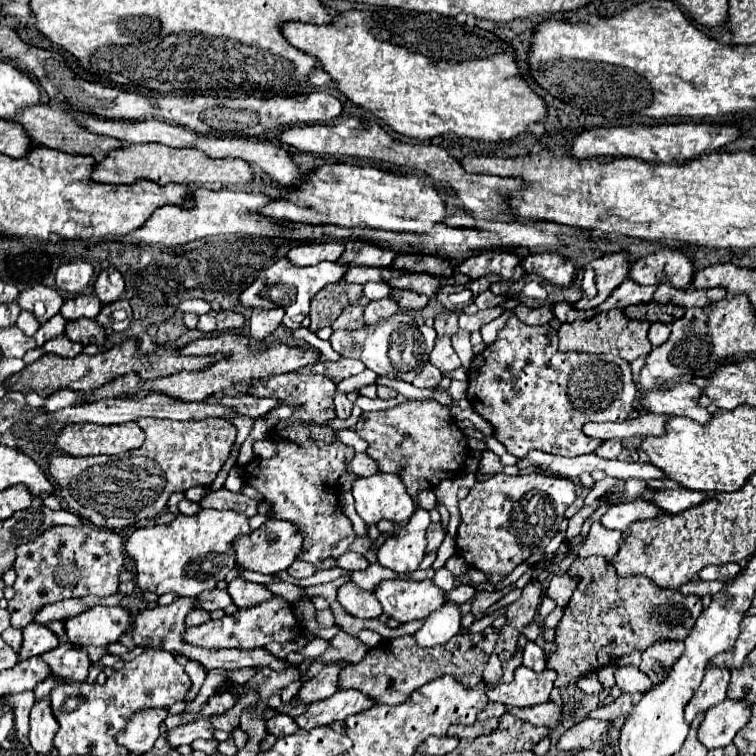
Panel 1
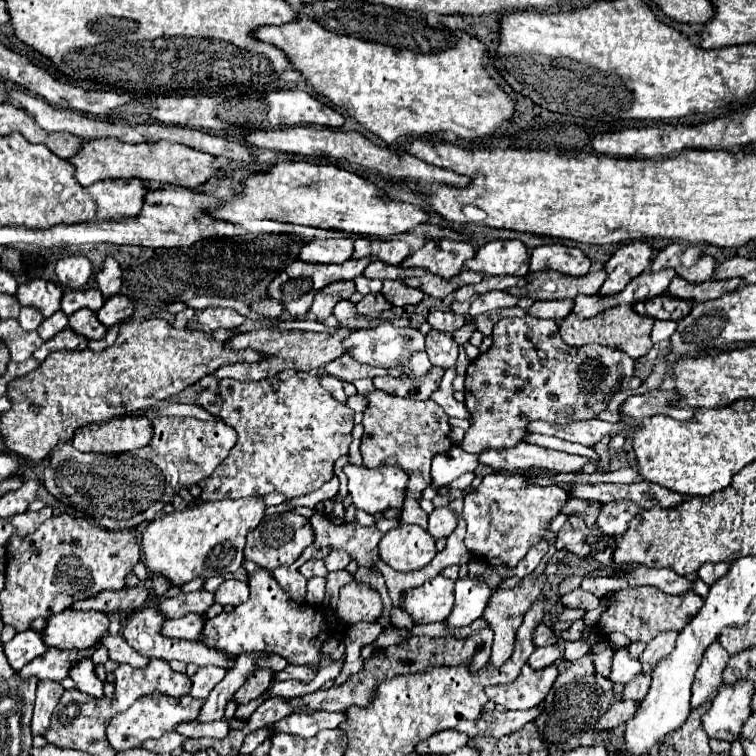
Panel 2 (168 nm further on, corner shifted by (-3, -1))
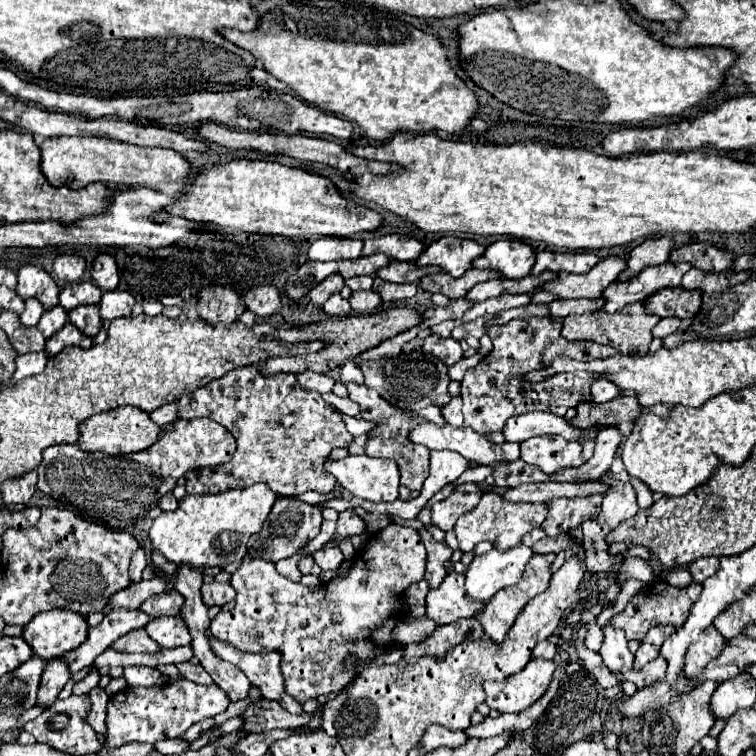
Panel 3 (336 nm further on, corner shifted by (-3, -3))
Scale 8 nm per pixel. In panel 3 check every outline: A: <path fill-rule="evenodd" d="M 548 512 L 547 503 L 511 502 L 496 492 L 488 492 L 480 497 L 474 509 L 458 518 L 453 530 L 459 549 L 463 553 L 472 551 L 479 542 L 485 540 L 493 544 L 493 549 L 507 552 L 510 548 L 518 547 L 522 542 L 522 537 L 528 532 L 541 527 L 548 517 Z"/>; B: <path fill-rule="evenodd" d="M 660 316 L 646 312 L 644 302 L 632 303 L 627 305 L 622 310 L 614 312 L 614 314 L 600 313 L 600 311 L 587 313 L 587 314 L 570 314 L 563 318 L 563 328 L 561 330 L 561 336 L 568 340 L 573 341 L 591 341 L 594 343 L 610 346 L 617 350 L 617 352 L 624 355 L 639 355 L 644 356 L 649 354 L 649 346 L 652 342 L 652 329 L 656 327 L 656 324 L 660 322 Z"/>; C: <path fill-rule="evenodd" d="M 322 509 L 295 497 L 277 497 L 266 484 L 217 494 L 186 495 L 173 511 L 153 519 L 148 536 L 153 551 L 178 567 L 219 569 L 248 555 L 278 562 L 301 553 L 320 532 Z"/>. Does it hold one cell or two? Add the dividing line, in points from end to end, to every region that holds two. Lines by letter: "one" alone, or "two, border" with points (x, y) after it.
A: one
B: one
C: two, border (277, 497), (271, 505), (262, 527), (247, 540), (247, 554)

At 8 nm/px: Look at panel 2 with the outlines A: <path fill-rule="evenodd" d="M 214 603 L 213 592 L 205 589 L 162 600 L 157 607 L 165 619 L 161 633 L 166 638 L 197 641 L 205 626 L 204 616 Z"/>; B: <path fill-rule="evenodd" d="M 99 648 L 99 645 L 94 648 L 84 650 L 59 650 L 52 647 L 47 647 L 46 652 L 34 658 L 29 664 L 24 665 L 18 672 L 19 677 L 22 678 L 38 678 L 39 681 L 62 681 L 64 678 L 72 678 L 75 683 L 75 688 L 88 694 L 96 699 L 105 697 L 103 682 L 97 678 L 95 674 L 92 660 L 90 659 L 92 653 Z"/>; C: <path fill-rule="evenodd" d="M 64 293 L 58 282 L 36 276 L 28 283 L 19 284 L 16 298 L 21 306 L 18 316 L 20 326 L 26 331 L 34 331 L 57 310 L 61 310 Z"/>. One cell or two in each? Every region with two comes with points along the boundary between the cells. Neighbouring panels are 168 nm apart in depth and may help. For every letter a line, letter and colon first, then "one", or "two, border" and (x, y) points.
A: two, border (203, 616), (200, 613), (191, 612), (177, 618), (165, 619)
B: two, border (89, 658), (83, 657), (75, 662), (67, 671), (69, 676)
C: two, border (21, 307), (32, 305), (44, 316)

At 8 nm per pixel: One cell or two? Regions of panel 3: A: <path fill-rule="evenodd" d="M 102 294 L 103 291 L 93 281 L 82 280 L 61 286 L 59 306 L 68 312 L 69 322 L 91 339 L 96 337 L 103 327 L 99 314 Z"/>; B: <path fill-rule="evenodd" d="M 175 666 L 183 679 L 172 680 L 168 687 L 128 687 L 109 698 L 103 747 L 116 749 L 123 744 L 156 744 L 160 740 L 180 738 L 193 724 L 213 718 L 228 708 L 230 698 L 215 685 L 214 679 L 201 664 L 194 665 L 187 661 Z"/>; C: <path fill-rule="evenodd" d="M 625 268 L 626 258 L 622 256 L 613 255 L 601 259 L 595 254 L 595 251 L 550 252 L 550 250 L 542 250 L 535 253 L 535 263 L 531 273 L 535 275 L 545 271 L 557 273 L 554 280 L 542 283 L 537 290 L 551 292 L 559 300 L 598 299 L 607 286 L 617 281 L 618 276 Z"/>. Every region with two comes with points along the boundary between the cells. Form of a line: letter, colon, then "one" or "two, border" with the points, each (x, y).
A: two, border (98, 305), (95, 303), (80, 305), (68, 312)
B: two, border (183, 679), (186, 678), (205, 685), (214, 684)
C: two, border (601, 260), (585, 273), (557, 273)

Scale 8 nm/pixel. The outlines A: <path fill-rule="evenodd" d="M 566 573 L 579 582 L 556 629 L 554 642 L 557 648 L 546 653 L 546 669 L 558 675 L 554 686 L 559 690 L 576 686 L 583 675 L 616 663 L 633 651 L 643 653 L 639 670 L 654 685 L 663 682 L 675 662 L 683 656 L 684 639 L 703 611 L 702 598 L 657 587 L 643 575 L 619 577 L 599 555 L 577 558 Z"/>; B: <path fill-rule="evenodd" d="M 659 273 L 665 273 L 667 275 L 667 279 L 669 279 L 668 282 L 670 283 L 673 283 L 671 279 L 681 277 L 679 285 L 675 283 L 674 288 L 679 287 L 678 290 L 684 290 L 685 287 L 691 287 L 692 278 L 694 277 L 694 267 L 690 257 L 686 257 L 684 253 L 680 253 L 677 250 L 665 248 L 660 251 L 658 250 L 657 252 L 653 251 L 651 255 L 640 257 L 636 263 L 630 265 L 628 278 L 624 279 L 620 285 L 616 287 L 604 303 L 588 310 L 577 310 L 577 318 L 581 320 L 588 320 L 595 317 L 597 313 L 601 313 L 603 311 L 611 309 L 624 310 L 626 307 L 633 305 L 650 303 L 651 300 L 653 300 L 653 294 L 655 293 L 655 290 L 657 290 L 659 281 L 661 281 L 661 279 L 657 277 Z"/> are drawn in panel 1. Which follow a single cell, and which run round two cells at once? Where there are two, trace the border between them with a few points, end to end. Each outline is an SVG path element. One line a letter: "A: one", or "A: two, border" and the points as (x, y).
A: two, border (683, 641), (678, 639), (655, 641), (642, 652)
B: two, border (628, 278), (643, 285), (657, 285)

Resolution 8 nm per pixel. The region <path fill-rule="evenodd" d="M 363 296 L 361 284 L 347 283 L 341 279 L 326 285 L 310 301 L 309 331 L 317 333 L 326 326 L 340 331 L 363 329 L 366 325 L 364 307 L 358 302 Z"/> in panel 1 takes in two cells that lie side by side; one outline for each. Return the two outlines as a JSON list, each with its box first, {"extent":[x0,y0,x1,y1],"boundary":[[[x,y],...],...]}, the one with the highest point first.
[{"extent":[309,279,364,333],"boundary":[[[344,279],[326,285],[310,301],[309,331],[317,333],[321,328],[332,326],[348,305],[355,305],[364,296],[361,284],[347,283]]]},{"extent":[332,302,366,331],"boundary":[[[358,302],[343,309],[335,322],[332,322],[332,329],[351,331],[363,329],[364,325],[366,325],[364,321],[364,307]]]}]

